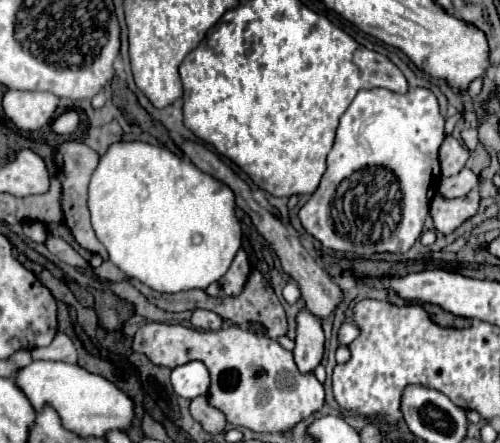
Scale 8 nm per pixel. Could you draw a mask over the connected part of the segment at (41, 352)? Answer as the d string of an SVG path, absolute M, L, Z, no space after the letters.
M58 332L58 336L52 340L50 346L46 348L34 348L32 350L34 360L60 360L60 362L76 362L76 350L72 340L64 334Z

